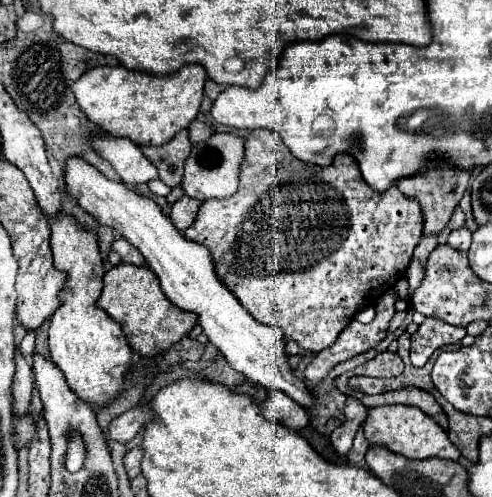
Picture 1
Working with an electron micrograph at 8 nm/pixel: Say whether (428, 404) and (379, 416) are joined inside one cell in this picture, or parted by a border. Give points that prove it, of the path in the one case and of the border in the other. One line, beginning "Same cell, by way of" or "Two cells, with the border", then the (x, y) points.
Two cells, with the border (369, 408), (382, 405), (417, 407), (424, 411), (426, 415), (434, 418), (435, 422), (442, 429), (447, 430)

